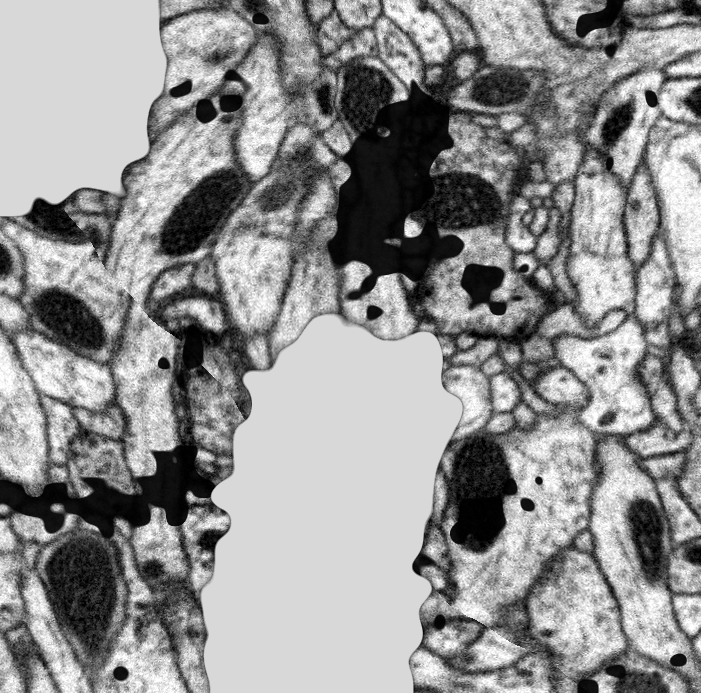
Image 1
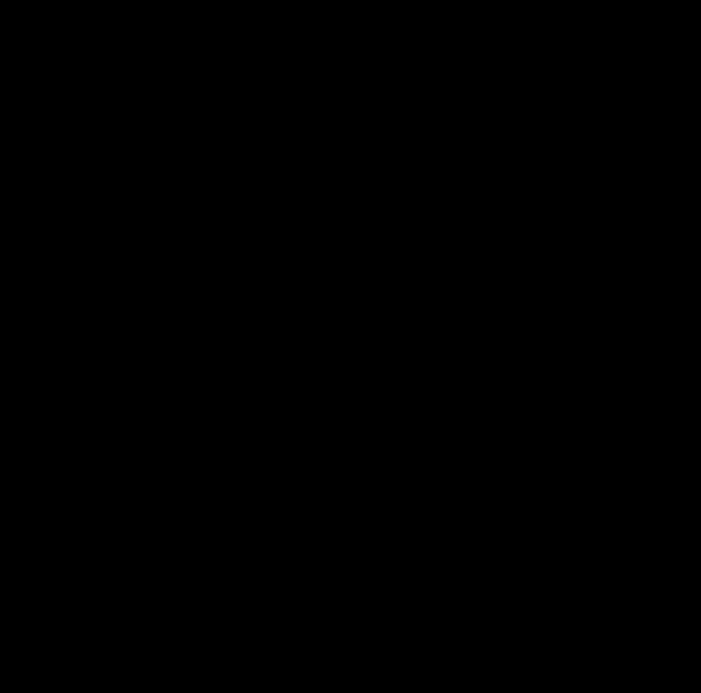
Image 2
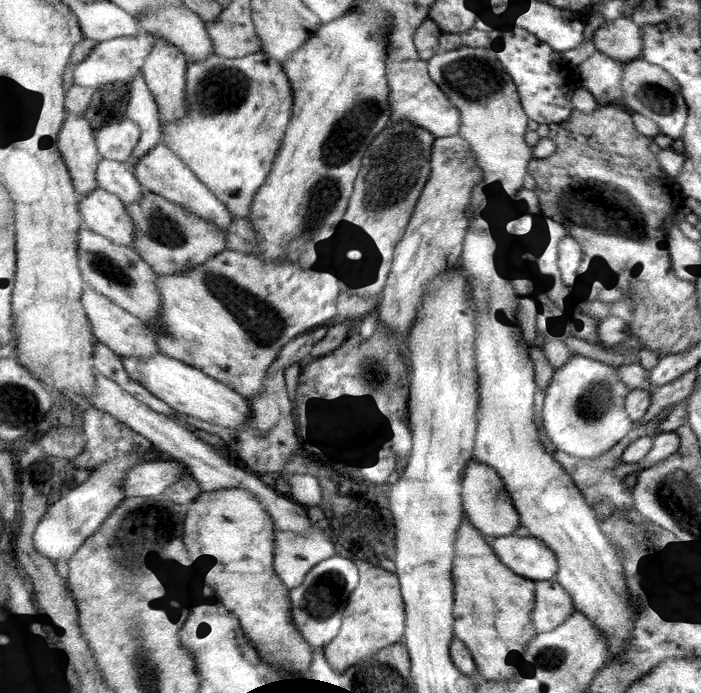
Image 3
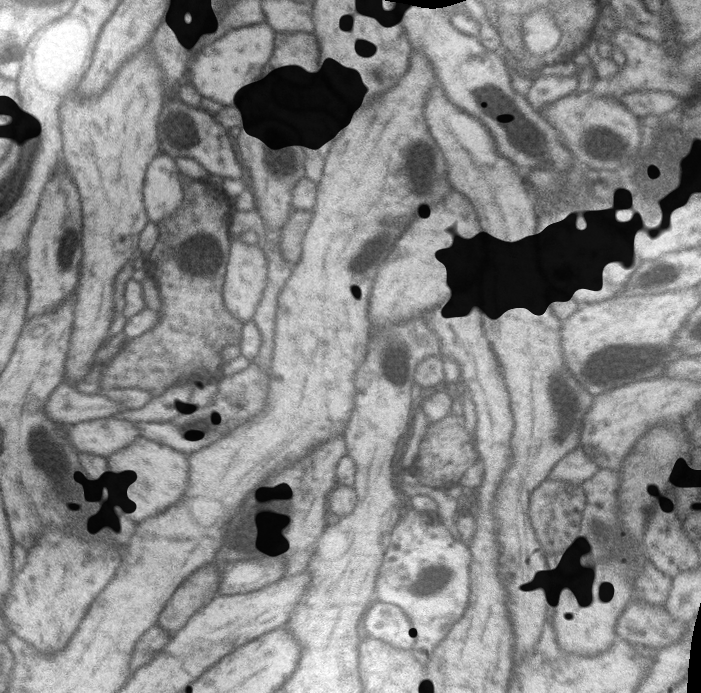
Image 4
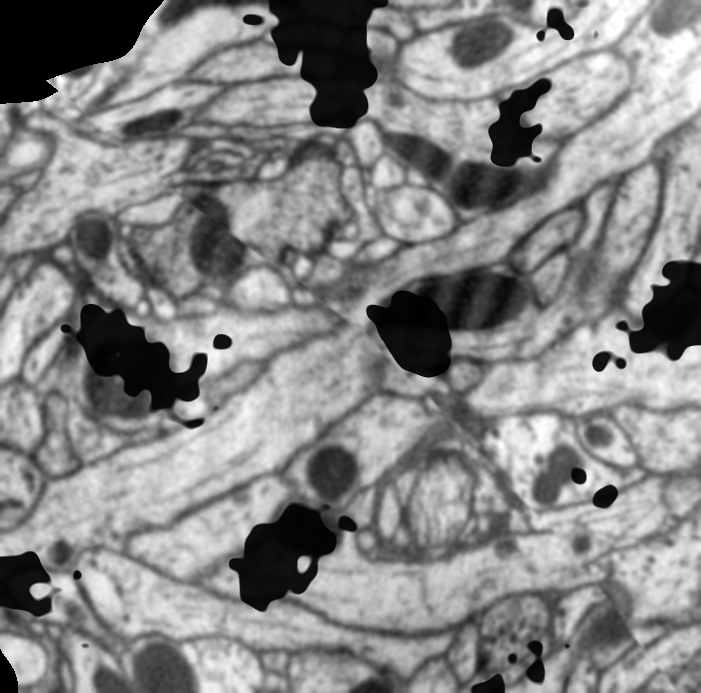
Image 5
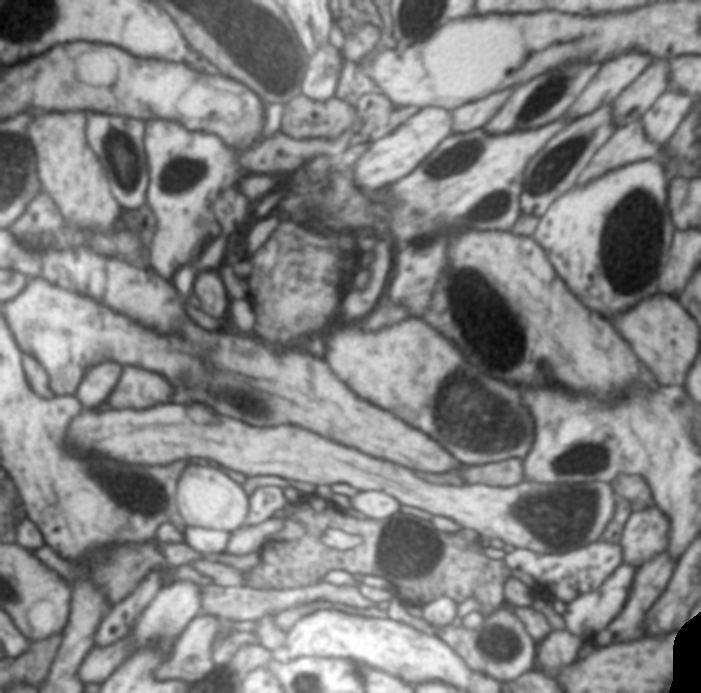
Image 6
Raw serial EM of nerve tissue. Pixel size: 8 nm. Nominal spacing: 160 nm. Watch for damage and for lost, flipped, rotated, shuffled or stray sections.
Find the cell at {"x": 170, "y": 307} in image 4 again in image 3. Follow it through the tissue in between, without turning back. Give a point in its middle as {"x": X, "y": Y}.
{"x": 612, "y": 195}

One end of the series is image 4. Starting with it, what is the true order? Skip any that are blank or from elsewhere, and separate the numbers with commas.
4, 5, 1, 6, 3

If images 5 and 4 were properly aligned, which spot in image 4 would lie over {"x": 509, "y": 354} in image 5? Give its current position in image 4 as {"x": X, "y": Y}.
{"x": 318, "y": 545}

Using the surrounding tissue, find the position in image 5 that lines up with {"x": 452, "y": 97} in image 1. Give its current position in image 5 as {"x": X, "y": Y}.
{"x": 98, "y": 256}

